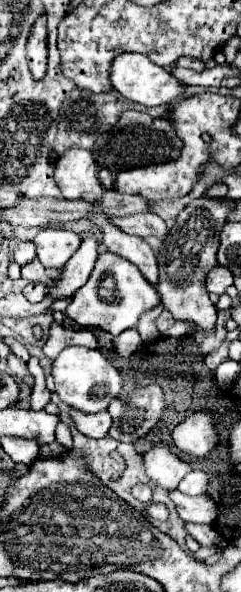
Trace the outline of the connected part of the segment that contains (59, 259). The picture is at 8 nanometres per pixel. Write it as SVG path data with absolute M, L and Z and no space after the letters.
M44 228L32 238L32 242L36 246L36 258L46 268L62 268L78 250L80 236L64 228Z

